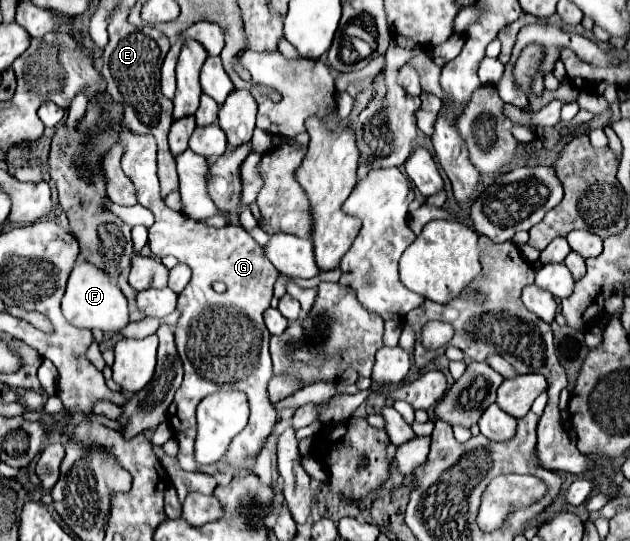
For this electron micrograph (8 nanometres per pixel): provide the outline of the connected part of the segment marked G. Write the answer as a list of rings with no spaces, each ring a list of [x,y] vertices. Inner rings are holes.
[[[122,124],[122,130],[120,130],[120,134],[118,134],[118,142],[122,142],[122,146],[124,146],[124,154],[122,154],[122,170],[124,170],[124,174],[126,174],[126,176],[128,176],[128,178],[130,178],[132,182],[134,182],[134,186],[136,186],[136,198],[138,198],[138,202],[140,202],[142,206],[146,206],[148,210],[152,210],[152,214],[154,214],[154,224],[152,224],[152,226],[148,228],[148,246],[150,246],[150,250],[152,250],[152,254],[154,254],[154,256],[168,256],[168,254],[172,254],[172,256],[176,256],[176,258],[178,258],[178,262],[184,262],[184,264],[188,264],[188,266],[192,268],[192,280],[190,280],[190,284],[188,284],[188,286],[186,286],[186,288],[184,288],[184,290],[182,290],[182,292],[178,294],[178,306],[176,306],[176,310],[180,312],[180,318],[178,318],[178,324],[176,324],[176,332],[174,332],[174,334],[176,334],[176,348],[178,348],[178,356],[180,356],[180,360],[182,360],[182,364],[184,364],[184,382],[182,382],[182,386],[180,386],[180,388],[176,390],[176,396],[174,396],[174,404],[176,404],[176,416],[178,416],[178,420],[180,420],[180,428],[176,430],[176,440],[178,440],[178,444],[180,444],[180,452],[178,452],[178,462],[180,462],[180,468],[184,468],[184,470],[194,470],[194,472],[196,472],[196,470],[202,470],[202,472],[210,472],[210,468],[212,468],[212,470],[218,470],[218,468],[228,468],[230,472],[244,472],[244,470],[246,470],[246,464],[244,464],[244,460],[246,460],[246,458],[252,458],[252,456],[256,456],[256,454],[260,452],[260,448],[262,448],[262,440],[266,440],[266,438],[268,438],[268,434],[272,432],[272,426],[276,424],[276,410],[274,410],[274,404],[272,404],[272,402],[270,402],[270,398],[268,398],[268,380],[270,380],[270,378],[274,376],[274,372],[272,372],[272,360],[270,360],[270,352],[268,352],[270,332],[268,332],[268,330],[266,330],[266,326],[264,326],[262,314],[264,314],[264,310],[266,310],[266,308],[270,306],[270,300],[272,300],[272,286],[274,286],[276,278],[280,276],[280,272],[278,272],[278,270],[276,270],[276,268],[274,268],[274,266],[272,266],[272,264],[270,264],[270,262],[268,262],[268,260],[264,258],[264,254],[262,254],[262,246],[260,246],[260,244],[258,244],[256,240],[252,240],[252,238],[250,238],[250,236],[248,236],[248,234],[246,234],[246,232],[244,232],[242,228],[226,226],[226,228],[218,230],[218,228],[212,228],[212,226],[208,226],[208,224],[206,224],[206,222],[202,222],[202,220],[194,220],[194,218],[190,218],[190,216],[184,216],[182,212],[176,212],[176,210],[172,210],[172,208],[168,208],[168,206],[164,204],[164,198],[160,196],[160,186],[158,186],[158,178],[156,178],[156,140],[154,140],[154,136],[150,136],[150,134],[146,134],[146,136],[134,134],[132,130],[128,130],[128,126],[124,126],[124,124]],[[214,280],[222,280],[222,282],[226,284],[226,292],[224,292],[224,294],[218,294],[218,292],[214,292],[214,290],[212,290],[212,282],[214,282]],[[218,390],[240,390],[240,392],[244,392],[244,394],[246,394],[246,398],[248,398],[248,404],[250,404],[250,420],[248,420],[246,428],[244,428],[244,430],[240,432],[240,436],[238,436],[238,438],[234,438],[234,440],[230,442],[230,450],[228,450],[228,452],[226,452],[226,456],[224,456],[224,464],[214,464],[214,466],[210,466],[210,468],[204,468],[204,466],[198,466],[198,464],[196,464],[196,460],[194,460],[194,442],[196,442],[196,406],[200,404],[200,400],[202,400],[204,396],[208,396],[210,392],[218,392]]]

